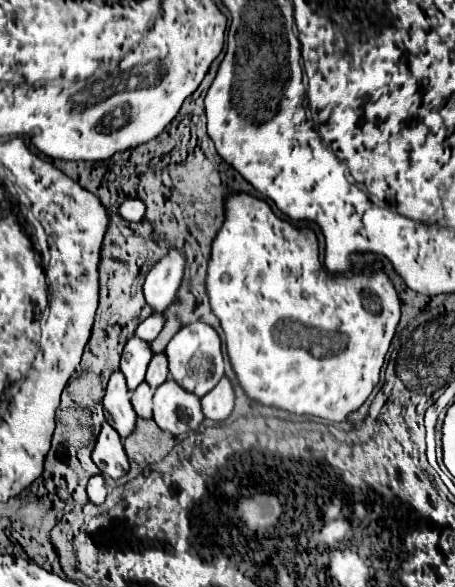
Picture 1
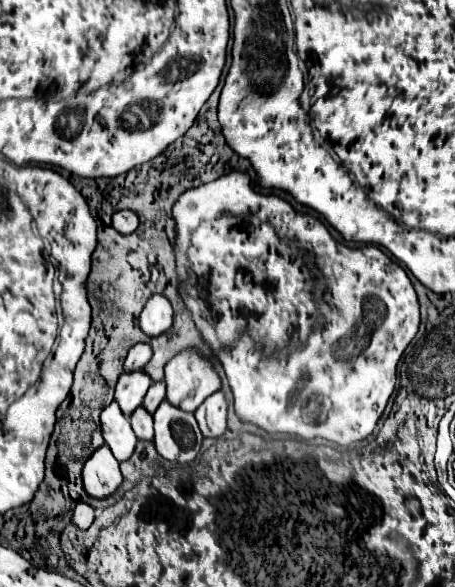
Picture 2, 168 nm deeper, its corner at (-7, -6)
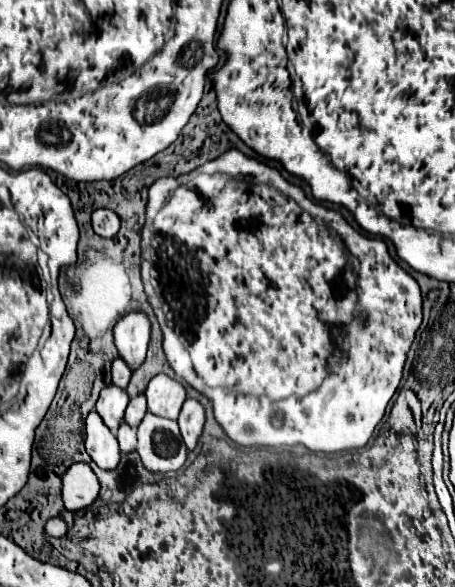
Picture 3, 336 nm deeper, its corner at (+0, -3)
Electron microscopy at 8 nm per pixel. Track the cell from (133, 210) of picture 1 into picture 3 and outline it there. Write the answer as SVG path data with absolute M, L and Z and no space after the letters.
M96 209L92 213L92 229L96 235L104 239L112 239L120 229L120 219L110 209Z

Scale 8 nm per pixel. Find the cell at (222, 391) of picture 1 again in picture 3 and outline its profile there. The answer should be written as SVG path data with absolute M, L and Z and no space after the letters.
M186 399L178 417L178 427L182 433L182 441L188 451L192 451L198 443L198 437L204 427L204 407L196 399Z

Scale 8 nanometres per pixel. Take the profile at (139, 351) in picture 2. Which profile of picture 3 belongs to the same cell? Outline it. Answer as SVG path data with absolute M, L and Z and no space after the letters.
M118 357L118 359L114 359L114 363L112 363L112 385L116 385L116 387L122 387L122 389L126 389L126 385L128 385L128 381L130 381L130 369L126 367L126 363Z

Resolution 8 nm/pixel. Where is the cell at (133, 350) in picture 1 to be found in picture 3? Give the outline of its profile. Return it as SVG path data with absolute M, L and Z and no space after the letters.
M108 385L106 389L102 389L102 393L100 393L94 409L98 411L100 419L104 421L104 425L106 425L112 433L118 431L128 401L130 401L130 397L128 397L126 391L120 389L120 387Z

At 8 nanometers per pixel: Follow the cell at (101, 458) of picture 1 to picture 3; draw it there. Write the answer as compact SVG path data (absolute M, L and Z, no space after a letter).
M74 463L62 475L62 501L68 511L80 511L94 503L98 497L100 483L92 473L90 465Z

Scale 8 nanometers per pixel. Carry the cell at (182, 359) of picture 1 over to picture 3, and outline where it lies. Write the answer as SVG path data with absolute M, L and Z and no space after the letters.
M156 375L146 391L146 401L148 401L148 411L158 415L158 417L166 417L166 419L178 419L180 407L186 399L186 389L182 383L174 381L168 375Z

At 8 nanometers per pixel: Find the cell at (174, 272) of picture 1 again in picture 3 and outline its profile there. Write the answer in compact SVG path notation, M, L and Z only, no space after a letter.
M128 313L114 327L114 345L118 355L136 371L144 359L150 341L150 321L144 313Z

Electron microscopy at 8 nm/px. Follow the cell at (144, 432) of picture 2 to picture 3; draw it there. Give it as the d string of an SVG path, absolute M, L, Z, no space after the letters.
M126 423L120 425L118 433L118 445L120 445L120 453L132 453L136 451L136 431L132 427L128 427Z

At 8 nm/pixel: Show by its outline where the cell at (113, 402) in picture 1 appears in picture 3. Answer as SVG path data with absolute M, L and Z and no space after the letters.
M92 411L86 417L86 451L90 459L106 471L112 471L120 461L120 449L116 435L102 423L100 415Z

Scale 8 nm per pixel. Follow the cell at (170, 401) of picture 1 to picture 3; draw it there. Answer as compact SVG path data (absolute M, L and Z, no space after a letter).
M146 413L138 427L138 447L144 469L150 473L172 473L182 469L186 461L186 447L180 437L176 421Z

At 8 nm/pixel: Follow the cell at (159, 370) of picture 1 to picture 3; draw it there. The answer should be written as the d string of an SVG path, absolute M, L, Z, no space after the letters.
M138 395L138 397L132 397L128 407L126 407L126 413L124 413L124 421L136 429L140 425L140 421L144 419L146 415L146 397L144 395Z

